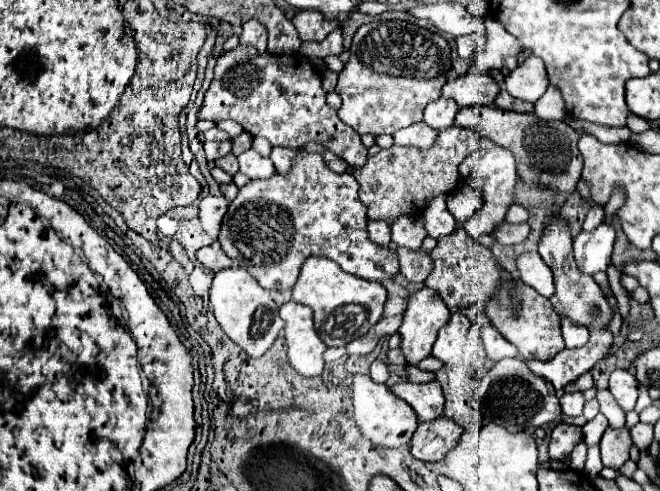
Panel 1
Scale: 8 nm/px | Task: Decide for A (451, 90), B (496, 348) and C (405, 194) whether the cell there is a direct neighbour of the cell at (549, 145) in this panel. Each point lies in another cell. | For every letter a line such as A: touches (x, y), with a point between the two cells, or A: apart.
A: touches (476, 106)
B: apart
C: touches (469, 129)

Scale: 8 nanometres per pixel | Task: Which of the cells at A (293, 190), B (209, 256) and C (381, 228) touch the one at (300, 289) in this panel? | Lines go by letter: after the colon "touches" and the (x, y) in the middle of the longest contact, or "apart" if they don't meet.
A: touches (338, 266)
B: apart
C: apart

